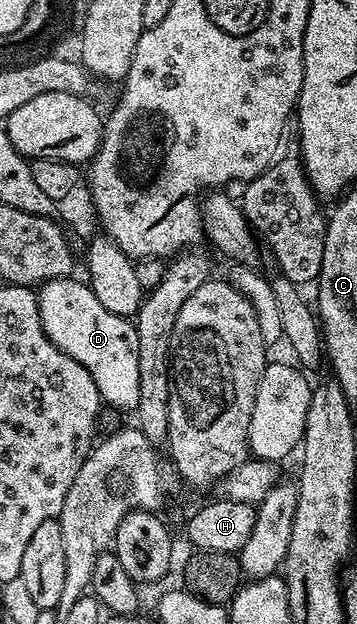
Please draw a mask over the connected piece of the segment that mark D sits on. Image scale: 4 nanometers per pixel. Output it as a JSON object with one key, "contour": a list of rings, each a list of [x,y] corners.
{"contour":[[[64,277],[61,279],[49,279],[46,283],[42,284],[38,288],[37,298],[39,301],[39,316],[41,317],[41,325],[45,329],[45,333],[51,338],[58,347],[63,348],[68,355],[74,355],[80,363],[89,369],[89,373],[93,377],[93,381],[97,385],[99,390],[99,398],[104,404],[109,403],[113,407],[129,407],[129,409],[135,409],[138,405],[138,398],[141,395],[141,382],[140,382],[140,366],[138,365],[138,341],[137,341],[137,329],[134,322],[126,315],[118,315],[117,313],[111,313],[109,309],[105,309],[105,305],[101,305],[101,301],[97,301],[97,297],[90,289],[90,286],[86,282],[80,281],[78,283],[75,277]]]}

